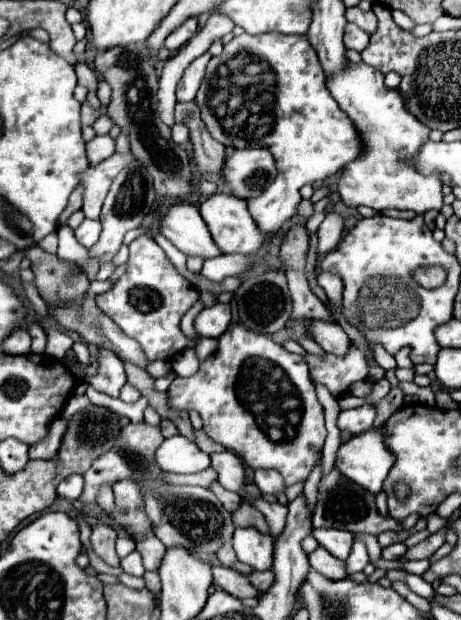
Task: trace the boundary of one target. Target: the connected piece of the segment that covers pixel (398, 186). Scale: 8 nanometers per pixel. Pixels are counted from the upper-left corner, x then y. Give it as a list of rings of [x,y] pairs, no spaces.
[[[348,61],[348,69],[344,69],[340,77],[326,77],[326,87],[340,109],[350,117],[362,141],[360,157],[342,169],[338,181],[338,193],[342,191],[342,201],[348,207],[366,205],[376,211],[384,211],[388,207],[410,209],[416,213],[440,209],[444,205],[440,173],[422,175],[418,173],[414,161],[420,145],[428,141],[430,129],[422,121],[416,121],[412,113],[408,113],[404,107],[404,97],[400,97],[398,89],[384,85],[384,73],[362,61]]]

